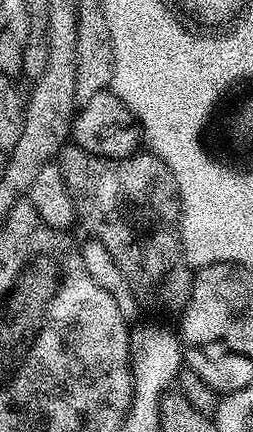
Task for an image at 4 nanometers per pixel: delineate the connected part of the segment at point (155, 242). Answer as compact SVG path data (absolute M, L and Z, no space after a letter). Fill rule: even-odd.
M73 143L63 145L57 155L56 164L64 175L64 183L68 183L68 195L72 195L72 203L78 212L77 224L83 225L93 240L108 247L112 259L116 259L116 267L124 271L139 306L143 310L155 309L158 313L181 314L190 302L194 273L182 253L182 204L178 198L178 188L172 171L168 171L166 164L149 151L139 151L130 157L112 159L92 155Z

